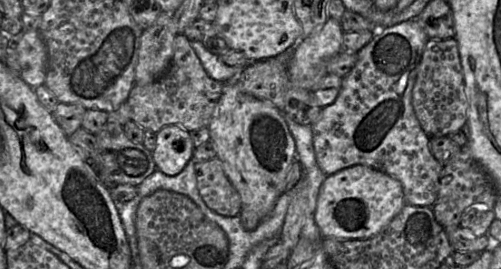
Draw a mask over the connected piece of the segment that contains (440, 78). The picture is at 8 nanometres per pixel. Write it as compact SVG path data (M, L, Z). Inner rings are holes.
M456 39L427 41L412 89L412 106L420 126L430 138L447 136L467 125L468 99Z

